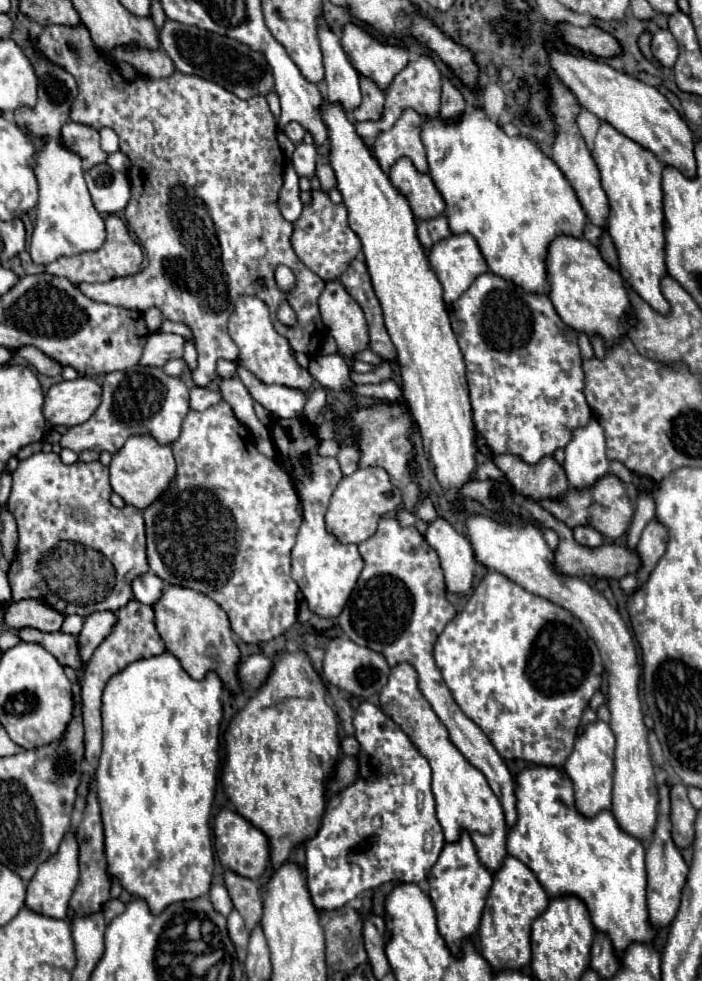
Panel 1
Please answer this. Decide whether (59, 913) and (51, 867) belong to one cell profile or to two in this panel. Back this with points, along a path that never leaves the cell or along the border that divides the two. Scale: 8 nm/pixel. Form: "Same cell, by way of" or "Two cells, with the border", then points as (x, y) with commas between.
Same cell, by way of (64, 899)

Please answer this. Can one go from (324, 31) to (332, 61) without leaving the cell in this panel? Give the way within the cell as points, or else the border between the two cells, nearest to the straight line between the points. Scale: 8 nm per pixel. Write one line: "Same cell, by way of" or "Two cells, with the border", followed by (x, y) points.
Same cell, by way of (329, 46)

